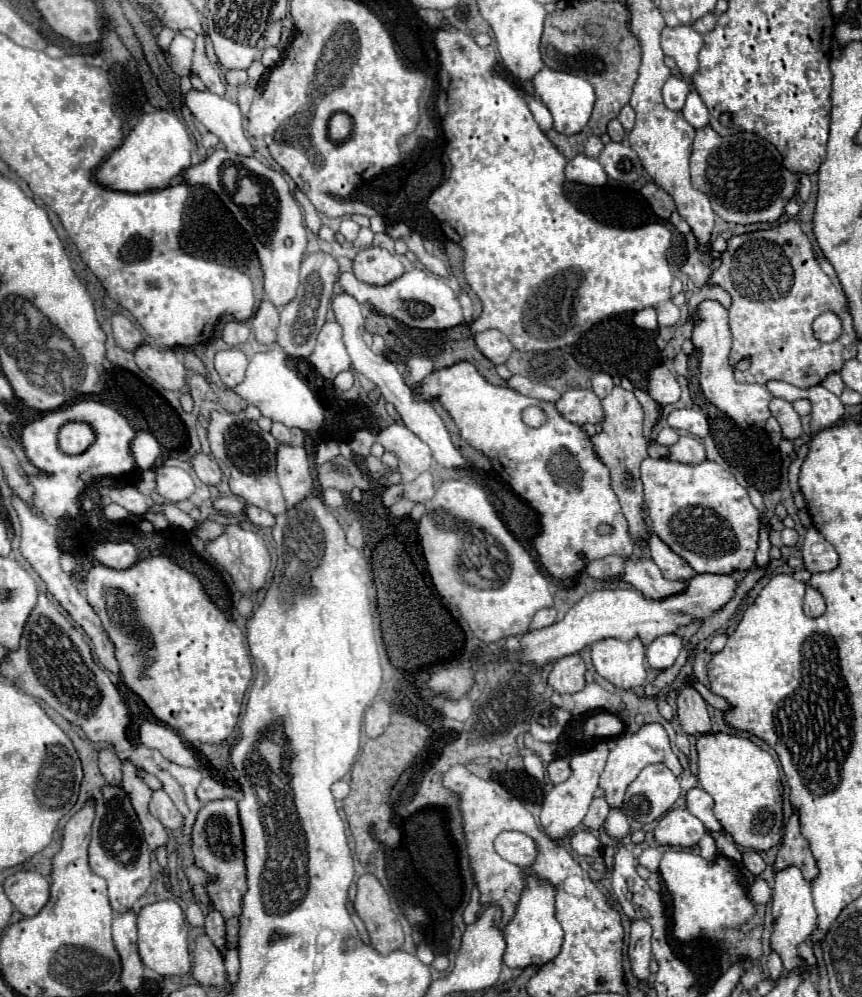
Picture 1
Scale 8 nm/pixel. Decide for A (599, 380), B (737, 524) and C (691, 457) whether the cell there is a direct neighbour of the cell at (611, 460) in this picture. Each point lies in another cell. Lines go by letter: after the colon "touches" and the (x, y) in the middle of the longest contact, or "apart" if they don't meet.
A: touches (608, 393)
B: touches (643, 492)
C: apart

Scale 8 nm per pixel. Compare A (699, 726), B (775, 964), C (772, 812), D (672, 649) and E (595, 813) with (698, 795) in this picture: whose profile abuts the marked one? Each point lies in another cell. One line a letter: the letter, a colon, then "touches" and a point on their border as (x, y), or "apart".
A: apart
B: apart
C: touches (713, 806)
D: apart
E: apart

